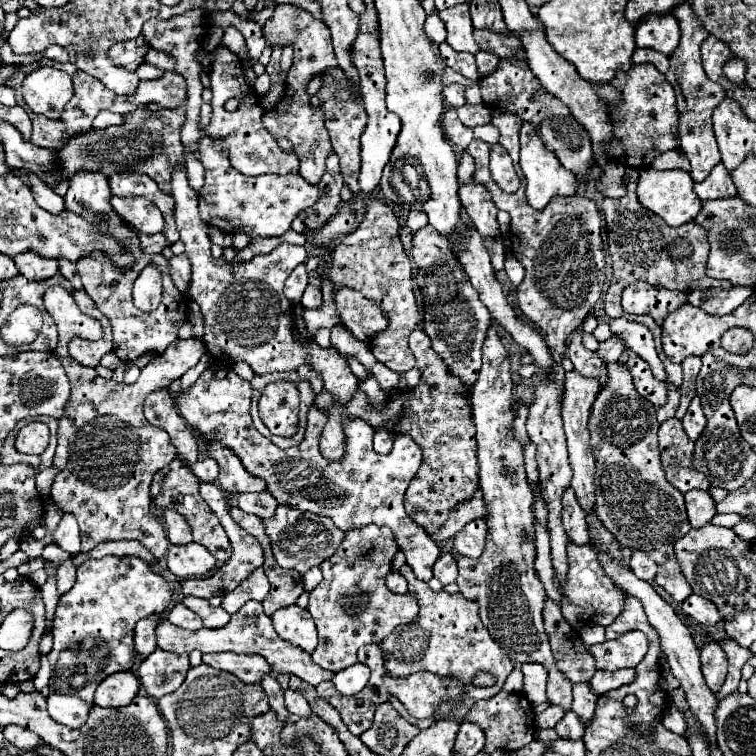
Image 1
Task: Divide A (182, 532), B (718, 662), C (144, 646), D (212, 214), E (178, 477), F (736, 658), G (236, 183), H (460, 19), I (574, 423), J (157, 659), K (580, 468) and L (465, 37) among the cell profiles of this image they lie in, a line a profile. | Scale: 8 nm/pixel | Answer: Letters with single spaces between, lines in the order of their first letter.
A
B
C
D G
E
F
H L
I K
J

